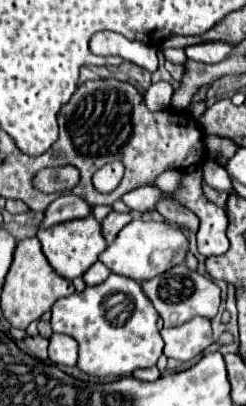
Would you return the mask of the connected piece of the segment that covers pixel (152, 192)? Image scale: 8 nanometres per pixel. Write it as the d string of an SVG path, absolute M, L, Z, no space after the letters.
M139 187L139 189L133 189L121 197L121 201L129 209L139 211L139 213L151 211L159 199L161 199L161 191L157 187Z

